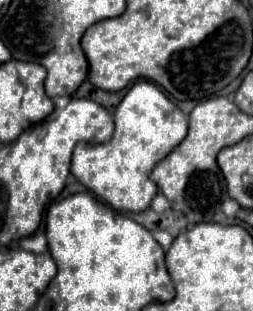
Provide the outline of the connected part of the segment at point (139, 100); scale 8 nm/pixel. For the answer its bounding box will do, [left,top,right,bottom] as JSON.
[72,80,188,212]

